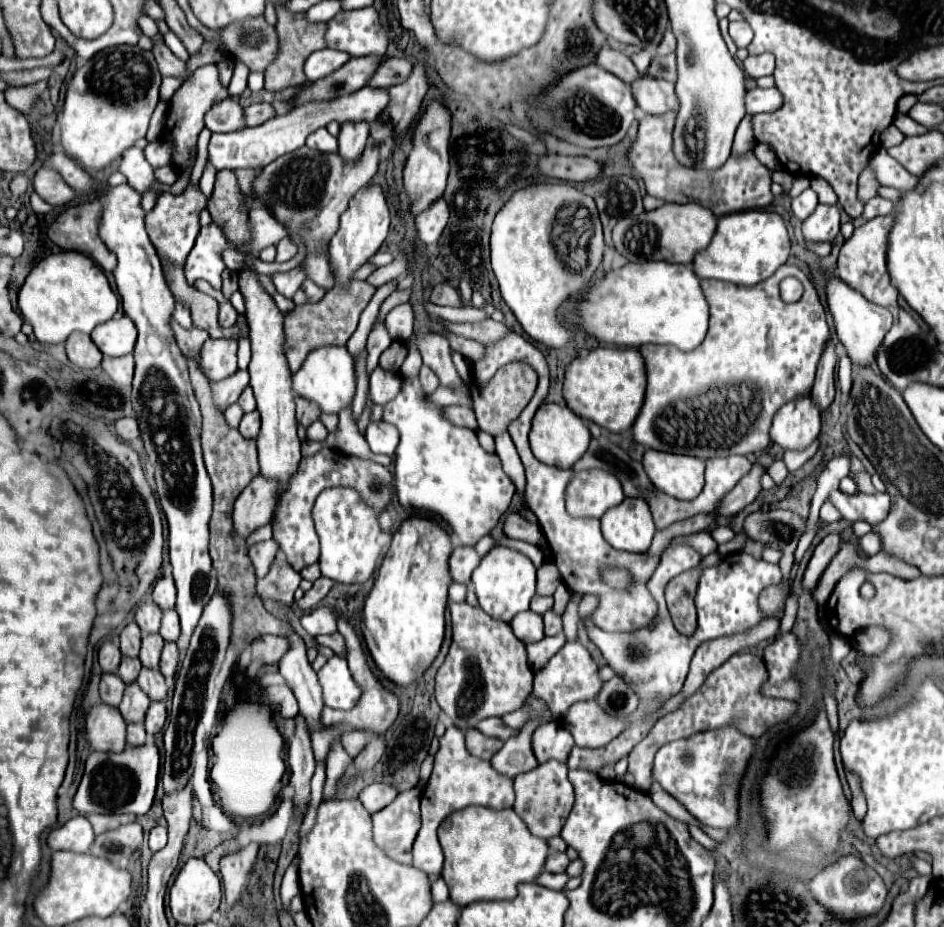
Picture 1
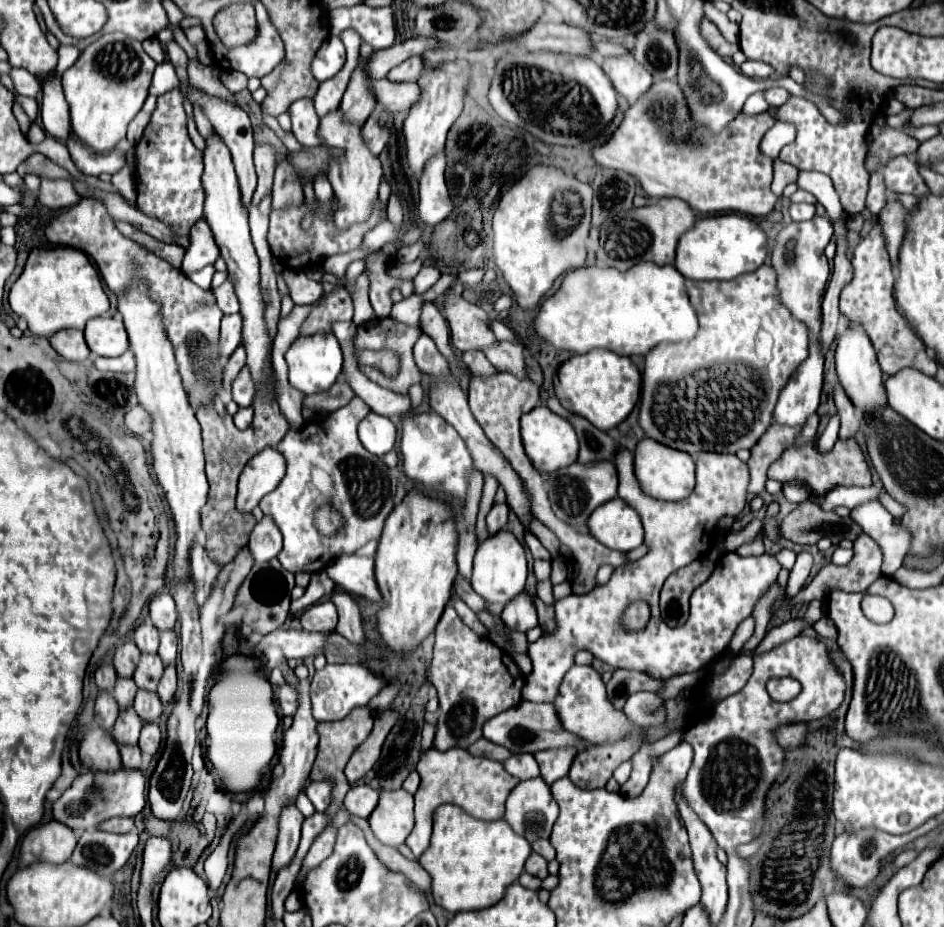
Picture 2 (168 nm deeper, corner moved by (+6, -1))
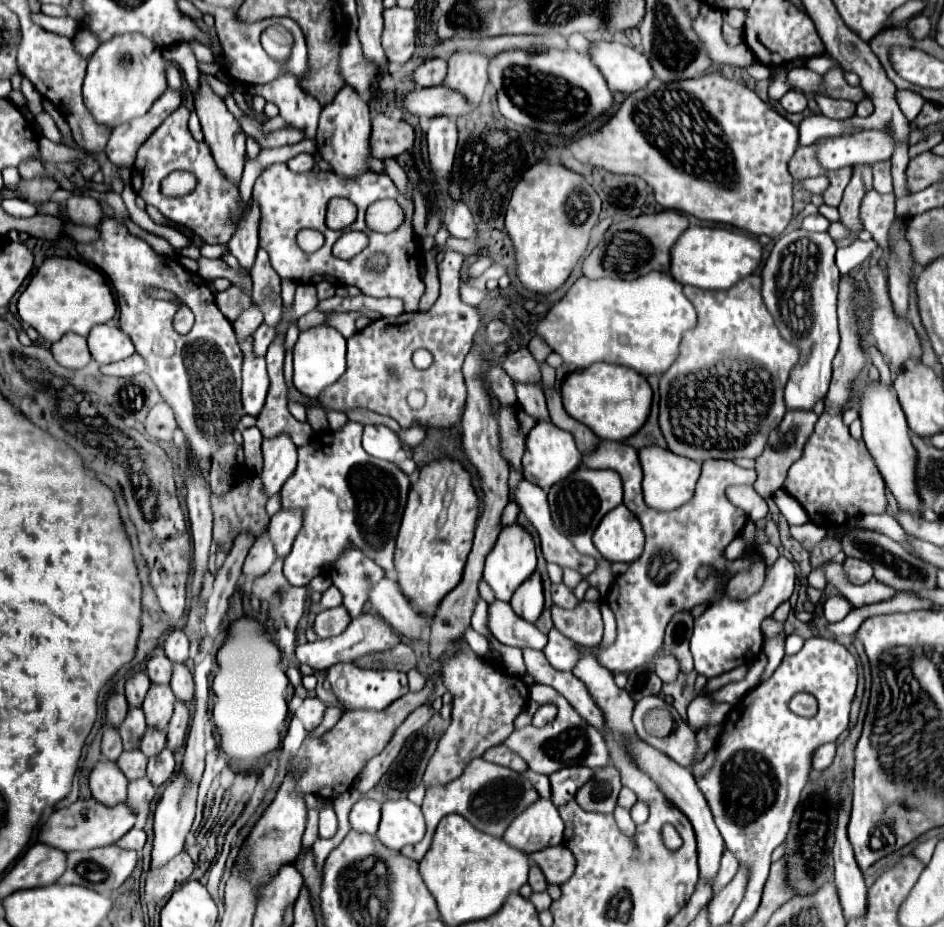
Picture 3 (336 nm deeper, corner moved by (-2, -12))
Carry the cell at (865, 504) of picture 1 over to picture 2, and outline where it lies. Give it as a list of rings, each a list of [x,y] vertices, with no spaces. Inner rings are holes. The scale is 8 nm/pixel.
[[[877,501],[855,507],[851,517],[881,547],[883,575],[891,577],[911,547],[911,533]]]

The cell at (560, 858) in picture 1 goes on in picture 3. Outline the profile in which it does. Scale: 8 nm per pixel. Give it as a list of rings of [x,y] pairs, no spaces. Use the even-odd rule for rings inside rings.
[[[531,862],[531,870],[529,870],[529,884],[531,884],[533,892],[545,892],[545,888],[547,888],[547,880],[545,880],[545,876],[543,876],[541,868],[539,868],[535,862]]]

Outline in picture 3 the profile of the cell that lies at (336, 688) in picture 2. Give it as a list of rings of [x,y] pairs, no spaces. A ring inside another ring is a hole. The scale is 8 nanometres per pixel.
[[[335,664],[327,670],[327,678],[331,682],[331,690],[335,698],[341,702],[343,712],[381,710],[409,692],[407,676],[397,670],[363,670],[353,664]]]

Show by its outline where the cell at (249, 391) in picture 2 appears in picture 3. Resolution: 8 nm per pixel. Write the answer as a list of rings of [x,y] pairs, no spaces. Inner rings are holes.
[[[251,338],[241,342],[243,350],[243,388],[241,388],[241,400],[243,408],[249,416],[257,416],[265,404],[269,378],[265,370],[265,358],[257,358],[251,350]]]

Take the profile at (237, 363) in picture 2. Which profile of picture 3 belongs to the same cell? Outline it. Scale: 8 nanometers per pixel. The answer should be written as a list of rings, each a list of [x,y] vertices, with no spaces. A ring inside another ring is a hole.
[[[261,324],[261,326],[257,328],[255,336],[253,336],[253,350],[255,350],[255,356],[265,356],[265,352],[267,352],[269,344],[273,342],[273,338],[275,338],[273,328]]]

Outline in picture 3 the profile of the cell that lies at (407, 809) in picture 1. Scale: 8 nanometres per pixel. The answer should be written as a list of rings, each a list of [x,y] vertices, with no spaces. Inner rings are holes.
[[[393,800],[383,804],[381,824],[377,838],[391,850],[401,850],[407,844],[415,844],[425,836],[423,812],[417,804],[403,800]]]

